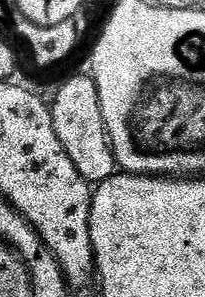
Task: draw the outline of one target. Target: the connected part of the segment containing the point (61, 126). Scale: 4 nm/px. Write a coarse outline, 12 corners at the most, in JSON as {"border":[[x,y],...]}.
{"border":[[66,79],[50,109],[66,156],[89,184],[118,167],[95,80]]}

